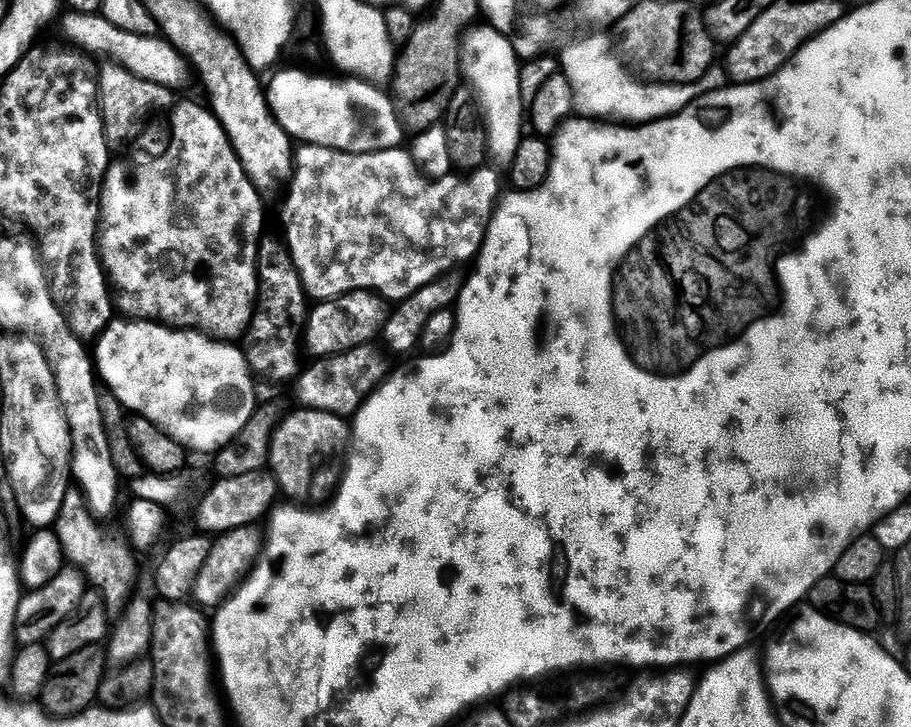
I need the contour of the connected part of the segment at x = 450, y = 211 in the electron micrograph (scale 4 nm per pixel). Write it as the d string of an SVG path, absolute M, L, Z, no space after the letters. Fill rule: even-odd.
M301 143L294 152L290 183L284 200L282 236L292 251L304 291L313 301L332 300L347 292L374 292L388 302L410 298L436 279L433 276L388 276L394 274L394 266L412 262L414 258L444 260L446 242L450 242L450 248L452 242L456 242L456 174L429 178L411 151L403 147L381 152L343 152ZM312 260L320 260L322 266L340 268L340 276L324 276L324 268L312 264Z

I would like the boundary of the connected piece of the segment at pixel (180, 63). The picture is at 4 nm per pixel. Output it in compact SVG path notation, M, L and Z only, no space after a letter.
M71 11L67 15L61 17L62 30L73 43L71 45L79 51L93 57L104 56L110 59L107 61L127 69L144 81L154 82L155 85L173 90L179 89L178 86L183 82L188 66L184 57L167 39L160 36L140 36L119 30L102 14Z

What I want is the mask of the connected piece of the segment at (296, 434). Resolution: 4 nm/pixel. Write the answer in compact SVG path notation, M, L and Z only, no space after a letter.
M299 411L275 425L268 442L268 468L285 497L320 502L331 497L339 485L350 447L350 424L345 417L329 412Z

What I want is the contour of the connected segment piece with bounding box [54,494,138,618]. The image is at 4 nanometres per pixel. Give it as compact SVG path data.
M69 494L62 502L62 510L56 515L54 531L62 542L65 561L100 593L109 617L119 618L138 584L135 560L137 557L127 543L115 544L112 540L104 540L100 524L101 521L88 509L88 503L83 496Z

